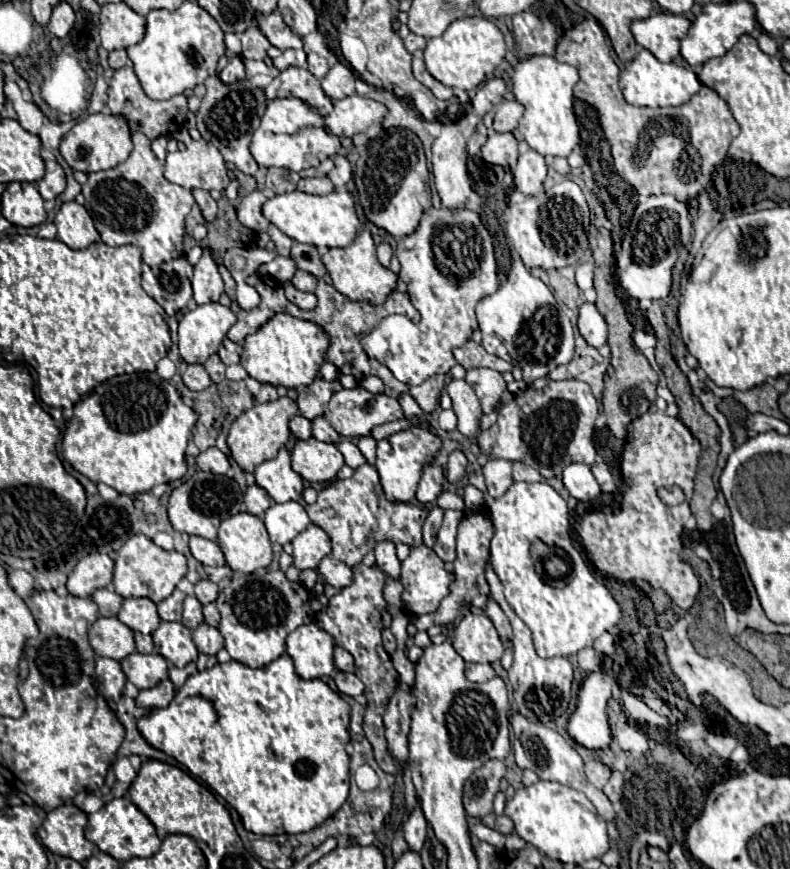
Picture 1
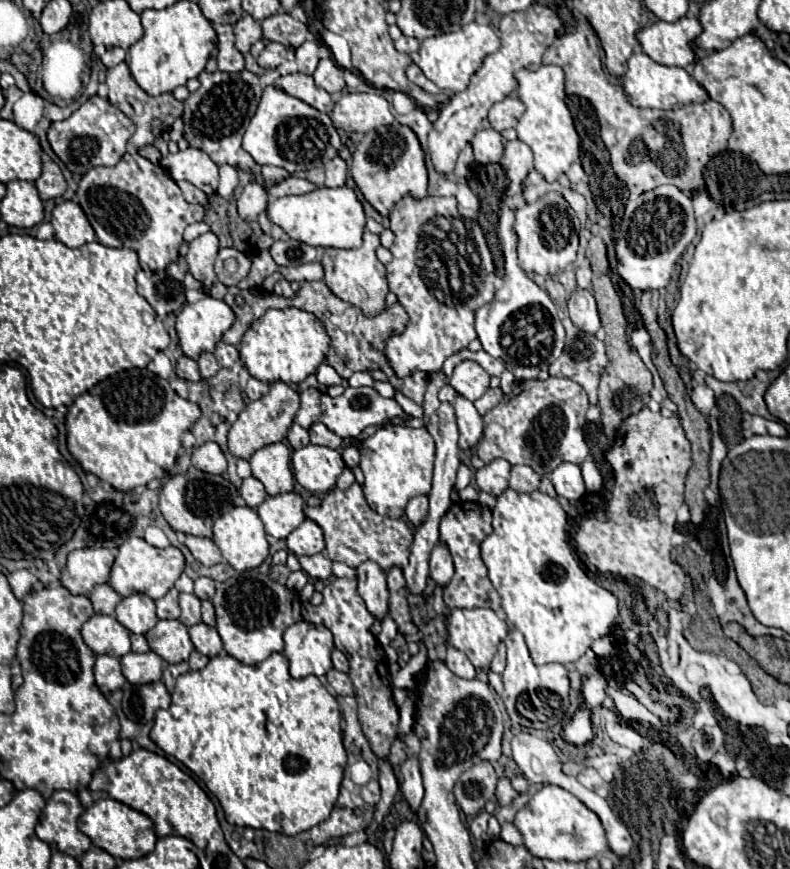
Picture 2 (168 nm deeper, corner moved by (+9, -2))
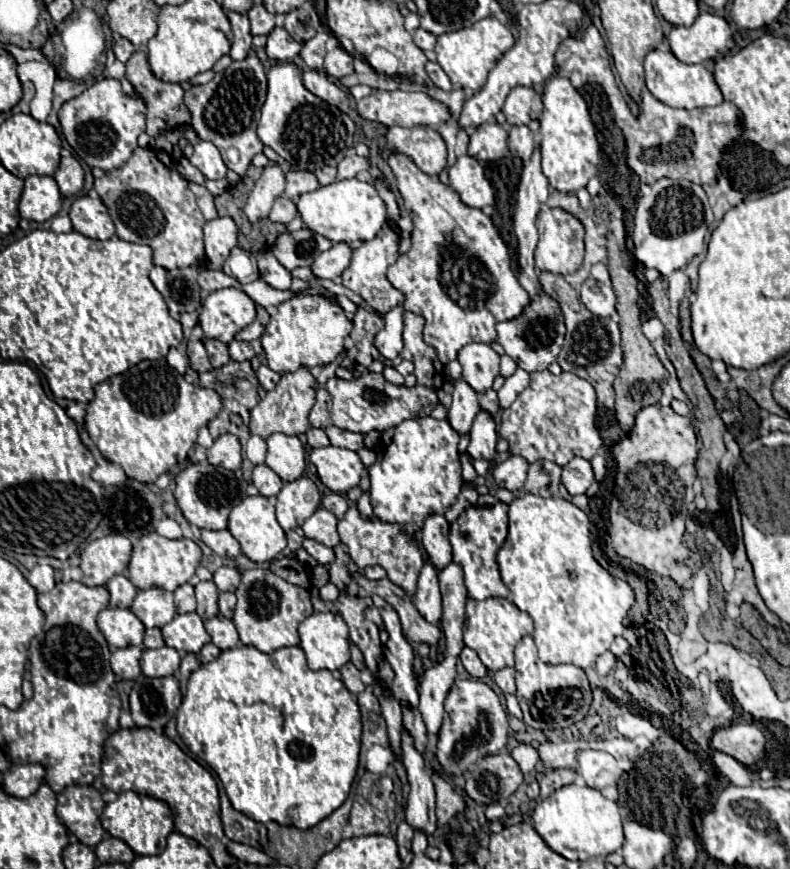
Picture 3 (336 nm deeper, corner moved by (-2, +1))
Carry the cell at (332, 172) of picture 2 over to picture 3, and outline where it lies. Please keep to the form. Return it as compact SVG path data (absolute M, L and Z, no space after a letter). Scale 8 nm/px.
M352 155L352 157L346 157L338 163L338 179L350 179L350 177L356 177L362 169L368 169L368 161L364 157L358 157L358 155Z

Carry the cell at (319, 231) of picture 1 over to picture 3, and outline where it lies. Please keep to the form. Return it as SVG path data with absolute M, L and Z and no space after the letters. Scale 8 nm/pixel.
M358 179L334 181L326 187L318 187L318 191L300 195L300 199L296 201L296 209L310 231L330 239L332 243L352 245L360 241L370 241L386 221L386 207L376 189L370 183Z

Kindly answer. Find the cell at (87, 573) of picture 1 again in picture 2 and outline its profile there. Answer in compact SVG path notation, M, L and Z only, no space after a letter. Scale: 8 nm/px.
M81 548L67 556L67 566L61 574L61 584L71 594L89 594L93 586L105 584L113 566L113 552L107 548Z

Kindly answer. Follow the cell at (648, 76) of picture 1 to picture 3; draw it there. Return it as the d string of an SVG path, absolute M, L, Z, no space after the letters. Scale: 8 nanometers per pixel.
M660 49L650 51L644 59L644 77L648 91L658 101L670 107L696 109L696 107L714 107L724 101L718 85L714 83L714 75L704 65L680 63L670 51L660 51Z

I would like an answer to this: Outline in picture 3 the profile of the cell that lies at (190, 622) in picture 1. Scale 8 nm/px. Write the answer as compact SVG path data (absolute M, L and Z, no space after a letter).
M200 581L196 587L196 603L198 609L196 613L200 615L202 621L218 615L218 589L212 581Z

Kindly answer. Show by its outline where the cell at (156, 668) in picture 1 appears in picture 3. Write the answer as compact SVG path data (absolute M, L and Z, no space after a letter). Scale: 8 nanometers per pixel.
M172 647L160 649L144 649L140 659L142 673L146 677L168 677L180 667L180 653Z

